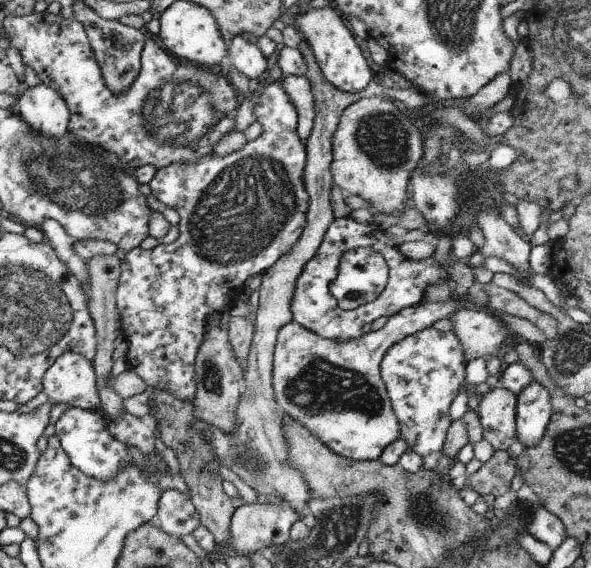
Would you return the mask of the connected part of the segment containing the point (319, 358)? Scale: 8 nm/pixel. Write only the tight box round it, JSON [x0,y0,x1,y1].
[271,295,468,461]

